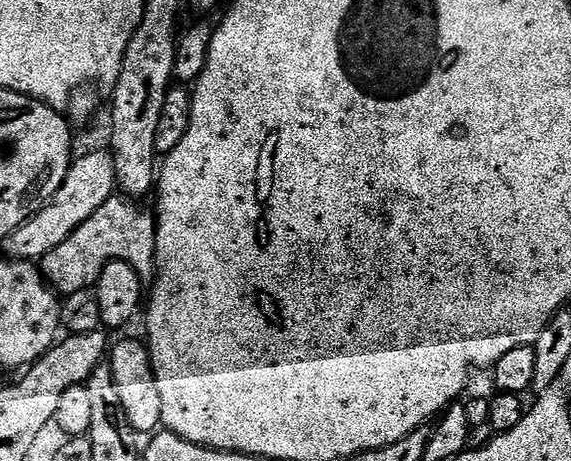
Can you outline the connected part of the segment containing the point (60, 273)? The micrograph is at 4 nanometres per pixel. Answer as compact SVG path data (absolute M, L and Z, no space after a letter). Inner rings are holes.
M122 194L111 196L57 250L49 250L41 261L43 279L55 289L60 297L75 296L78 292L94 289L99 281L101 270L114 260L125 262L137 270L137 278L141 278L144 286L155 283L155 222L156 213L142 208L136 202Z

